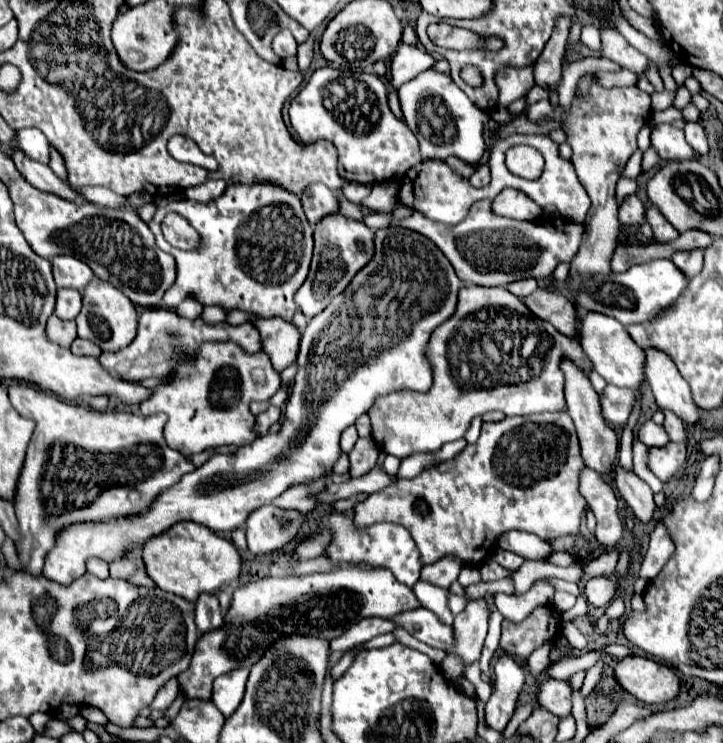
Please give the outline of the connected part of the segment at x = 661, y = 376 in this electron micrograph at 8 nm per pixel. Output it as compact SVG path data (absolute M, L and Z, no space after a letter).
M645 349L647 369L645 377L653 389L657 405L661 409L673 411L687 425L697 425L701 421L699 407L691 397L687 381L675 369L675 363L657 349Z

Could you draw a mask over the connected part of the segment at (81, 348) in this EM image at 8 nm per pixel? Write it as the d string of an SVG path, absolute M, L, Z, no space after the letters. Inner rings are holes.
M79 337L71 343L71 351L75 355L89 355L89 357L99 357L99 353L101 353L101 349L95 343L91 343L87 339L79 339Z

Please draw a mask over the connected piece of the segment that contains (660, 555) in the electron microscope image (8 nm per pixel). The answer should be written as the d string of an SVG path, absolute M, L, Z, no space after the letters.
M659 521L655 525L655 529L651 531L651 541L649 541L649 549L645 553L645 559L641 563L641 571L639 575L647 581L651 581L655 575L661 573L663 565L667 563L667 559L671 557L673 551L673 541L667 537L667 529L663 529L663 523Z

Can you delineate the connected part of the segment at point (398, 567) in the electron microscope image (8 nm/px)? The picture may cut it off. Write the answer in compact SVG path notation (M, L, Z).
M331 511L327 515L321 517L319 527L311 533L319 533L321 529L329 529L331 531L331 541L325 547L325 557L331 561L333 567L341 567L341 565L359 565L359 563L367 563L371 567L385 567L391 569L395 579L403 585L415 585L415 581L421 575L421 561L419 561L419 549L411 537L411 533L395 523L377 523L365 529L359 529L353 523L353 517L347 513L339 513L339 511Z

